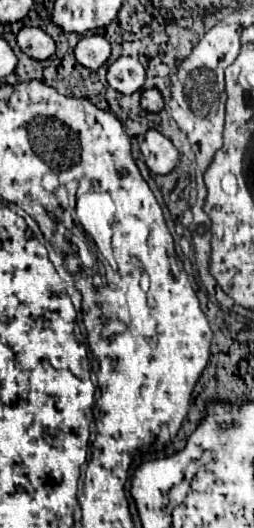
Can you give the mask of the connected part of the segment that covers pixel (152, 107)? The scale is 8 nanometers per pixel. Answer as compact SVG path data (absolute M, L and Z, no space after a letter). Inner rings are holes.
M145 89L141 93L141 107L151 111L151 113L157 113L163 109L163 97L157 89Z

